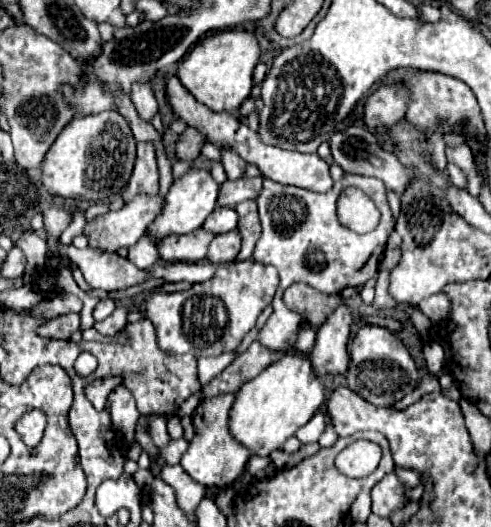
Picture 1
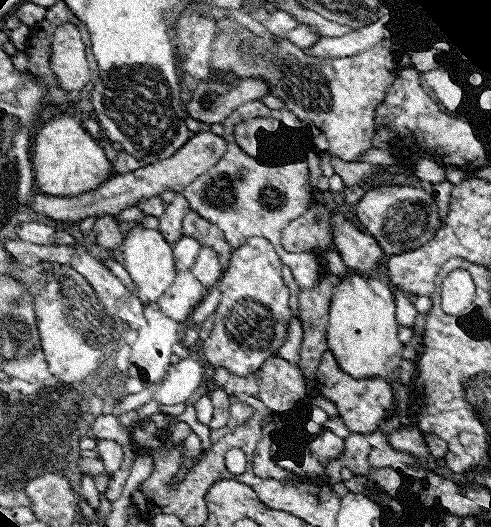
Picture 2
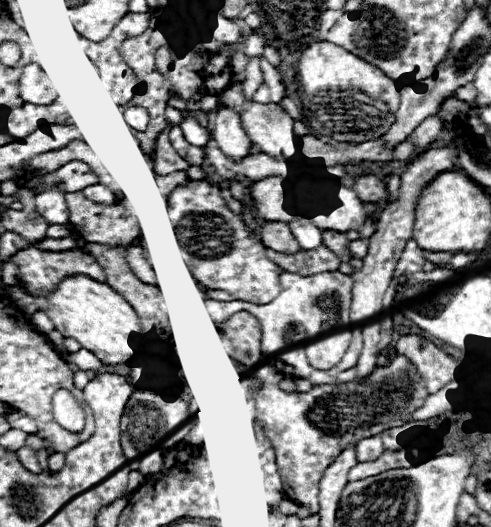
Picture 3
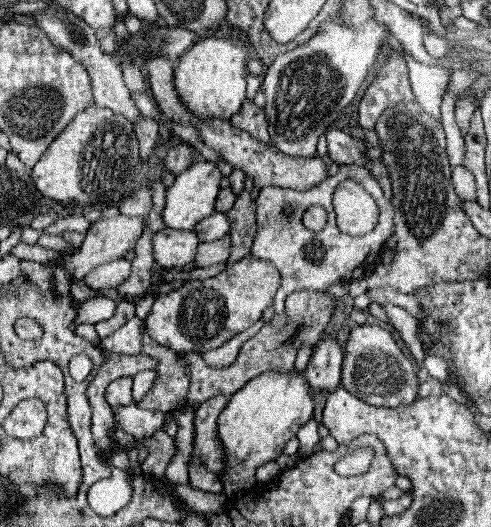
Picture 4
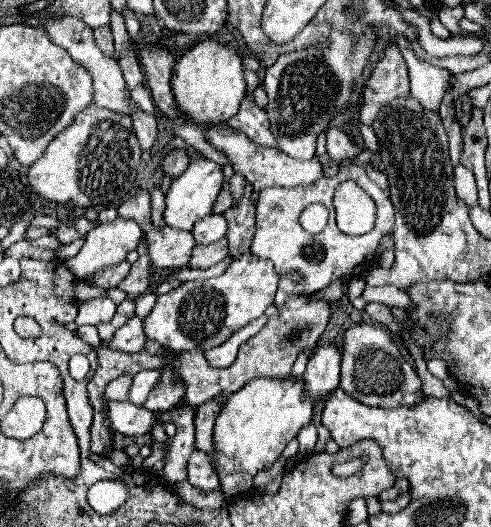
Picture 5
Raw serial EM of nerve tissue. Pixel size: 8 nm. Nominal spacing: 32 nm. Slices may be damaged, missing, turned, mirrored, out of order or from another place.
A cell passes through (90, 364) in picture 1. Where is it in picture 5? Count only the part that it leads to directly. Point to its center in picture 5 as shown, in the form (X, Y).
(79, 367)

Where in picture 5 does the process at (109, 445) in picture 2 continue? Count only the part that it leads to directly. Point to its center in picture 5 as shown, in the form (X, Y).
(5, 274)

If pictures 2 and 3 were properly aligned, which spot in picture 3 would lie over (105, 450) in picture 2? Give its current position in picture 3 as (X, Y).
(232, 30)

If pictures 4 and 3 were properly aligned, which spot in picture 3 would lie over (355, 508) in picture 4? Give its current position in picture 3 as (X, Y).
(21, 416)

